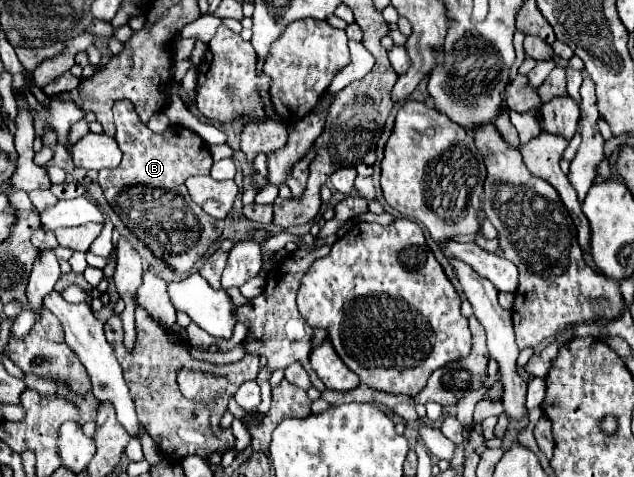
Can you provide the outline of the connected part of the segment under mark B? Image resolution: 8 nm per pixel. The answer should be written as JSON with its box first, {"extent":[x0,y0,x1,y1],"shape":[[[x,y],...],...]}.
{"extent":[97,101,223,273],"shape":[[[117,101],[113,113],[117,129],[115,141],[123,151],[123,161],[115,169],[99,171],[97,183],[125,227],[175,273],[187,273],[223,231],[223,221],[205,215],[205,211],[189,199],[185,187],[189,175],[209,175],[213,165],[209,145],[185,127],[169,127],[163,133],[153,133],[141,123],[129,101]]]}

